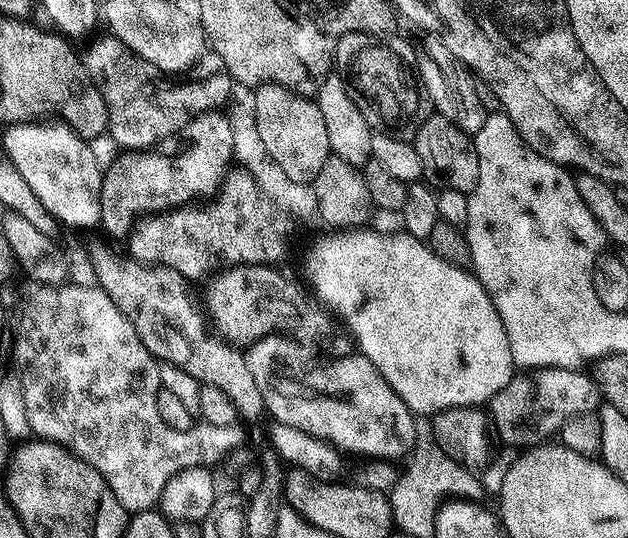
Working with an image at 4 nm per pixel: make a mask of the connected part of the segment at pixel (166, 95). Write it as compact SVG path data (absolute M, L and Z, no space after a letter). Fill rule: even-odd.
M113 35L99 37L87 53L82 54L83 66L101 91L107 108L107 133L123 151L147 151L167 136L178 134L199 113L210 113L226 106L231 98L233 82L225 71L211 73L200 81L172 79L153 63L141 59L125 43Z

